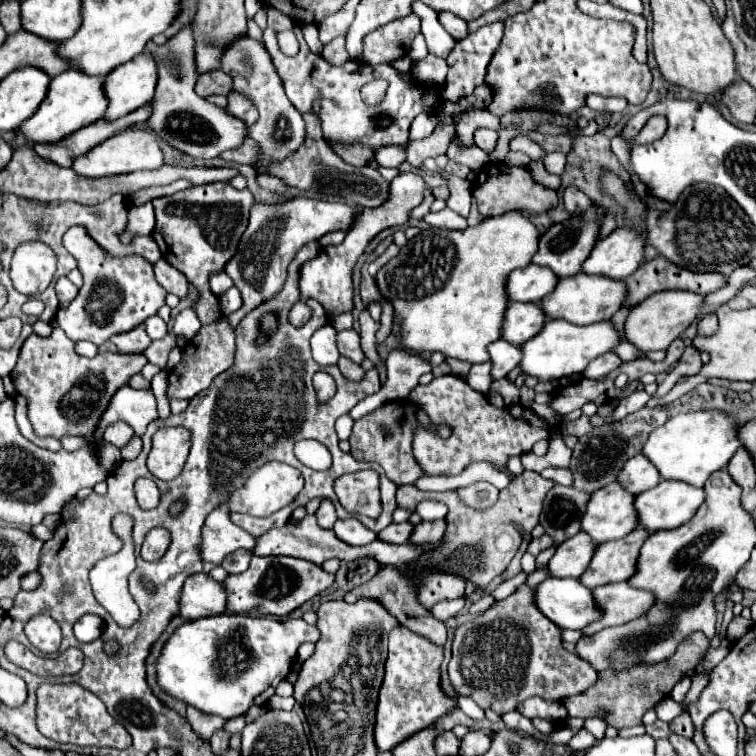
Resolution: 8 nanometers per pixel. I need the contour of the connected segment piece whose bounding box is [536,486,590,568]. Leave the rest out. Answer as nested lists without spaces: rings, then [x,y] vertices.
[[[554,486],[546,498],[544,498],[544,510],[540,514],[540,524],[544,526],[546,534],[552,536],[554,546],[544,550],[536,564],[538,568],[544,568],[550,556],[556,552],[556,546],[568,540],[570,536],[578,534],[578,522],[586,508],[586,500],[590,496],[586,492],[580,492],[572,486]]]

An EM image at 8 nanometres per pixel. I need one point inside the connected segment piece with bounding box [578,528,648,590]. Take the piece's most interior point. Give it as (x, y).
(614, 561)

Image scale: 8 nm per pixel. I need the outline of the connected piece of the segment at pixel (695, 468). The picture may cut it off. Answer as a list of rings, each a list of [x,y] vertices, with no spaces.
[[[716,410],[678,414],[664,426],[658,426],[654,432],[650,432],[642,454],[656,466],[662,480],[680,480],[694,488],[702,488],[706,478],[724,468],[738,450],[740,442],[736,438],[736,430],[734,420]]]

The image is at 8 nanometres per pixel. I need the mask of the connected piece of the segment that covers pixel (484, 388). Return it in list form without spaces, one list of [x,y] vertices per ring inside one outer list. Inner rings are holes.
[[[484,362],[484,364],[474,364],[470,368],[470,374],[466,378],[466,382],[476,390],[476,392],[482,392],[486,394],[488,392],[488,386],[490,386],[490,364]]]

